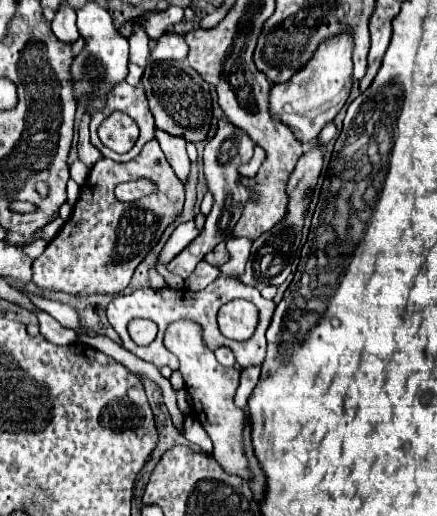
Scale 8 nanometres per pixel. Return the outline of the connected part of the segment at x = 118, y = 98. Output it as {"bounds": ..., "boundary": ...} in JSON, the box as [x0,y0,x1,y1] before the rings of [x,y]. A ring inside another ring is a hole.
{"bounds":[90,81,156,161],"boundary":[[[126,81],[120,83],[120,87],[116,87],[116,91],[112,91],[112,95],[108,95],[108,103],[104,105],[104,109],[106,109],[104,113],[102,111],[96,111],[96,115],[92,115],[92,123],[90,123],[92,143],[102,151],[104,157],[110,157],[114,161],[130,161],[130,159],[134,159],[142,151],[142,147],[148,141],[152,141],[156,137],[156,125],[154,125],[154,119],[152,119],[150,109],[148,109],[146,91],[144,91],[142,85],[132,87]],[[114,109],[120,109],[126,115],[130,115],[138,123],[138,127],[140,127],[140,137],[138,137],[136,145],[128,153],[124,153],[124,155],[118,155],[118,153],[110,151],[108,147],[104,147],[100,143],[100,139],[98,139],[98,133],[96,133],[98,125],[104,121],[104,117],[110,115]]]}

